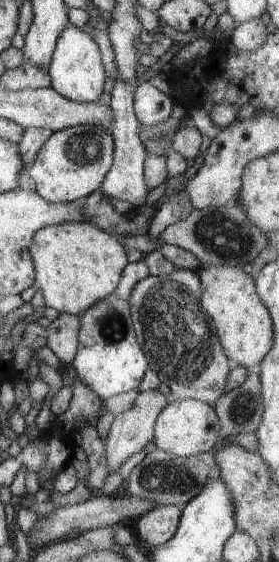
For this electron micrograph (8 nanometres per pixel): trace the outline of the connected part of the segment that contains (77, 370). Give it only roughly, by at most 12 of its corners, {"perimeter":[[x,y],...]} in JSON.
{"perimeter":[[123,268],[114,293],[80,317],[69,372],[102,400],[148,370],[128,297],[149,274]]}

